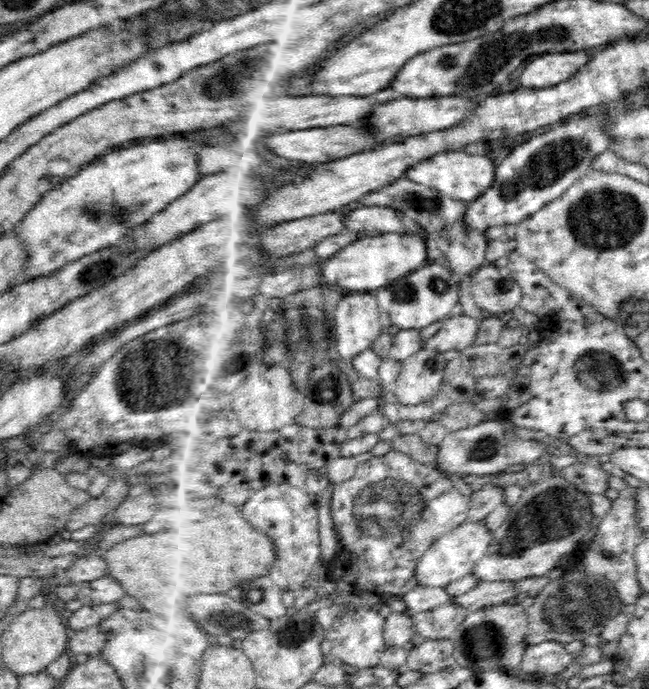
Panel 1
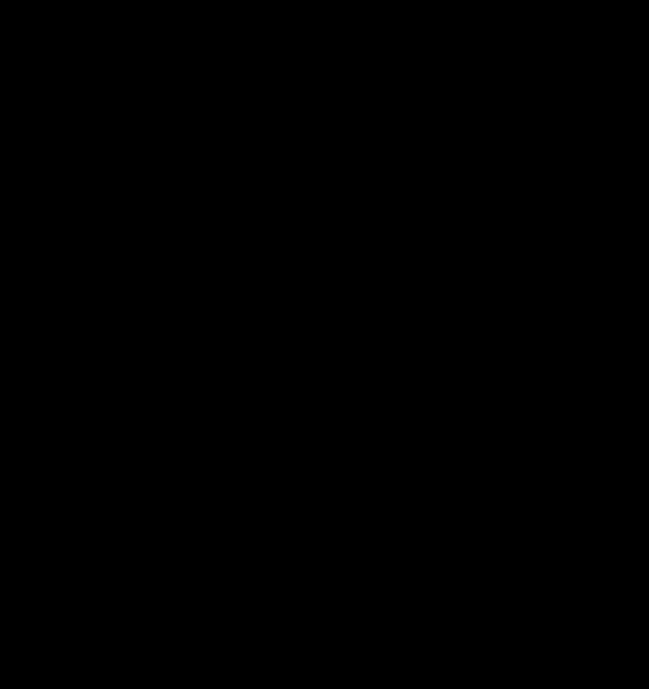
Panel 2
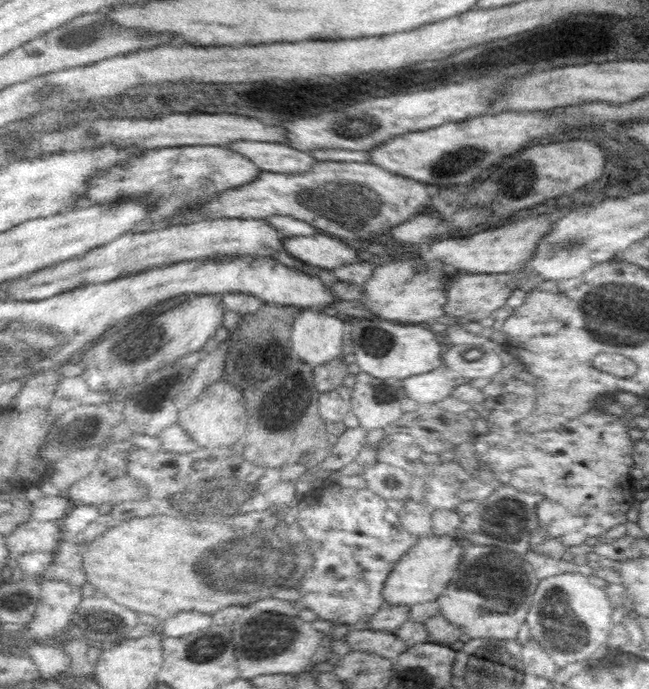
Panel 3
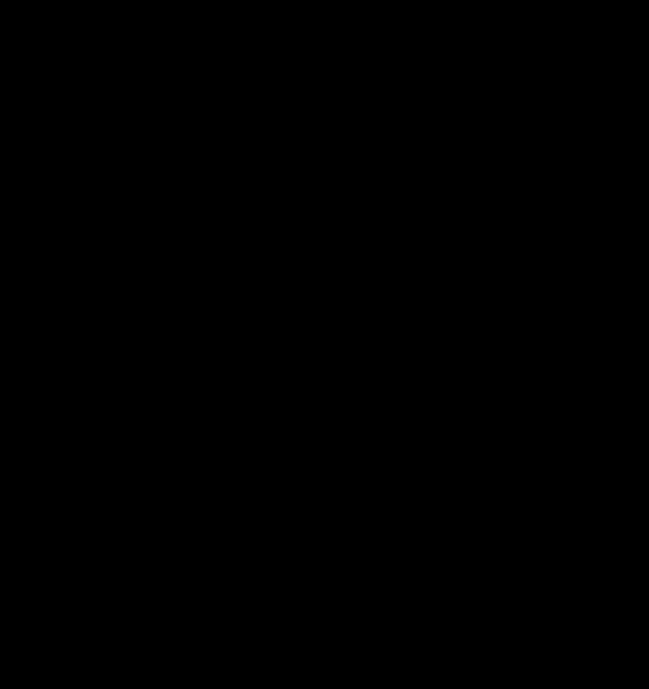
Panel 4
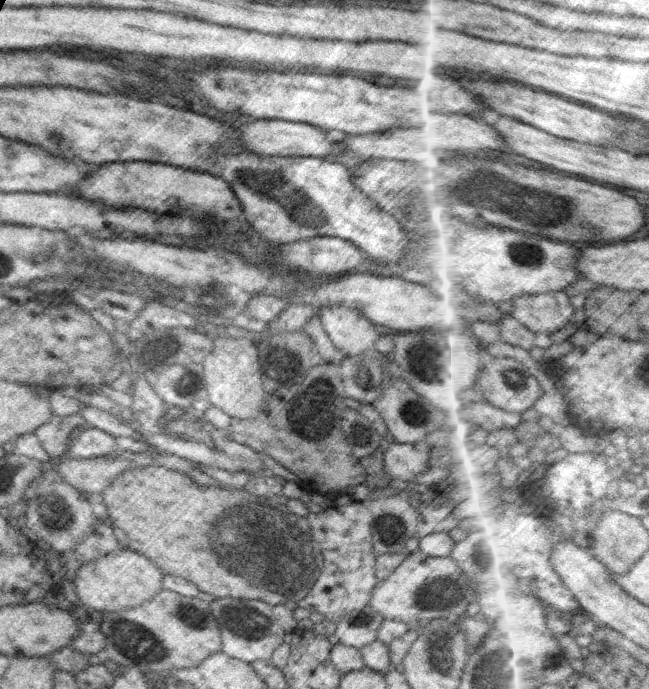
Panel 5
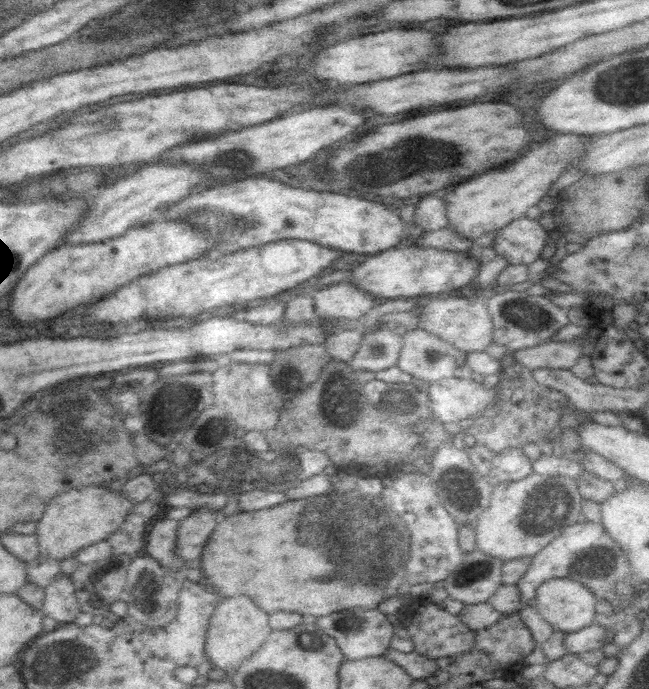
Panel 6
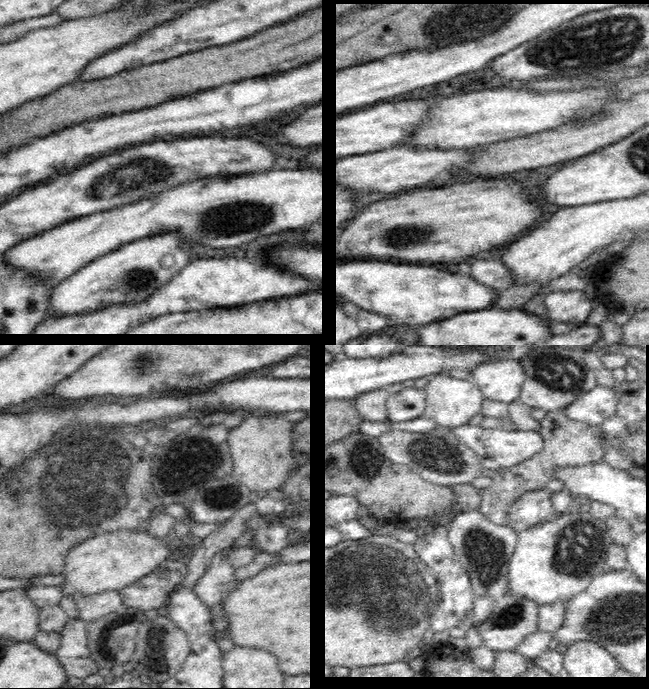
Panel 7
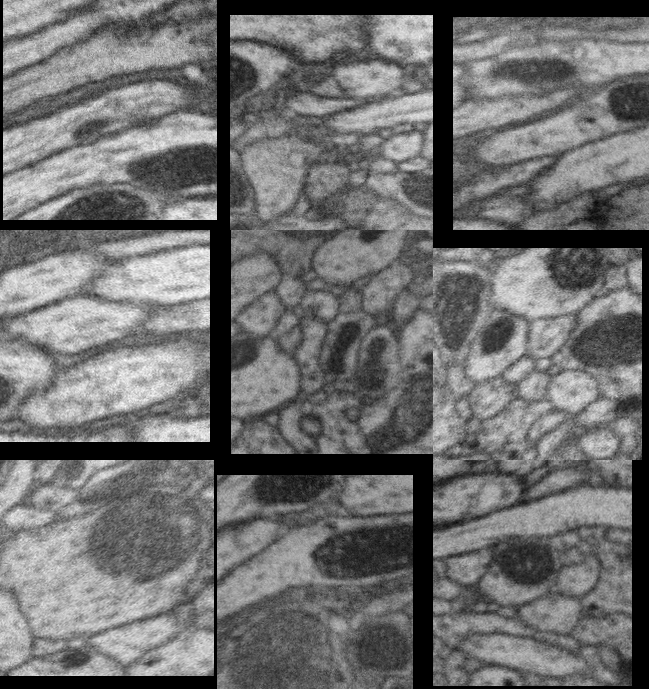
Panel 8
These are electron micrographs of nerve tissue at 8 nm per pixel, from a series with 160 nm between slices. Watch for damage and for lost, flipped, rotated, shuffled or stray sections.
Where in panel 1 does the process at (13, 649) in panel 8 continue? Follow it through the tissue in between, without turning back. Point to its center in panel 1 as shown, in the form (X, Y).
(225, 673)

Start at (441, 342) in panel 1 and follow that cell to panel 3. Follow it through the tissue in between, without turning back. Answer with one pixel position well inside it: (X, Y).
(429, 388)

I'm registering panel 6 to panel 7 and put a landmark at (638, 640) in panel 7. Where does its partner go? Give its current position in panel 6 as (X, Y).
(619, 589)

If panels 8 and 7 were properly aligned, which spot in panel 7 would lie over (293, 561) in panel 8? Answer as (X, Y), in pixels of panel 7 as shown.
(99, 381)

